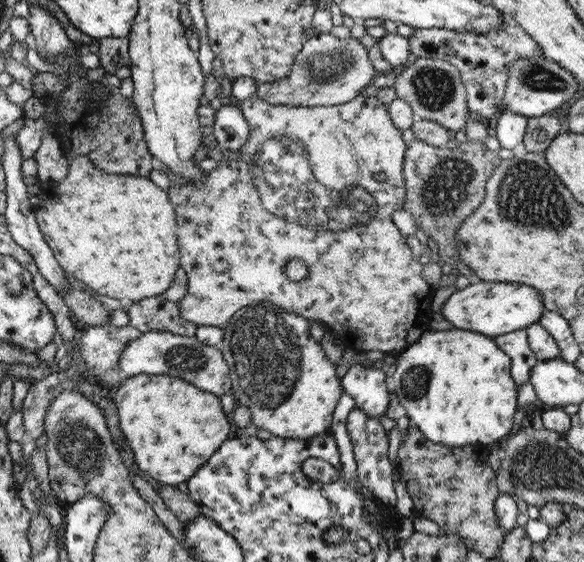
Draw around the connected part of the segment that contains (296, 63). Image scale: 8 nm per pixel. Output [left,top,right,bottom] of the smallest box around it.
[255,33,377,106]

